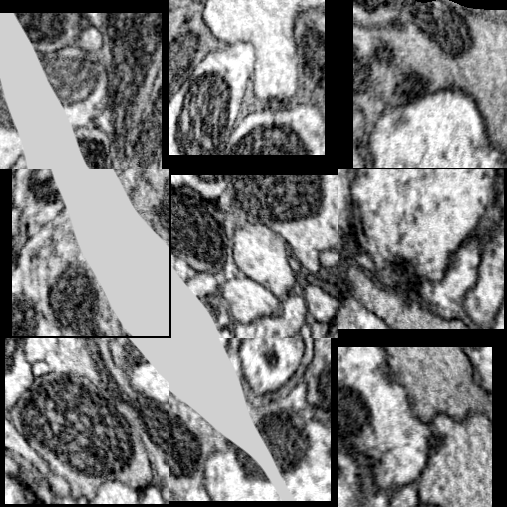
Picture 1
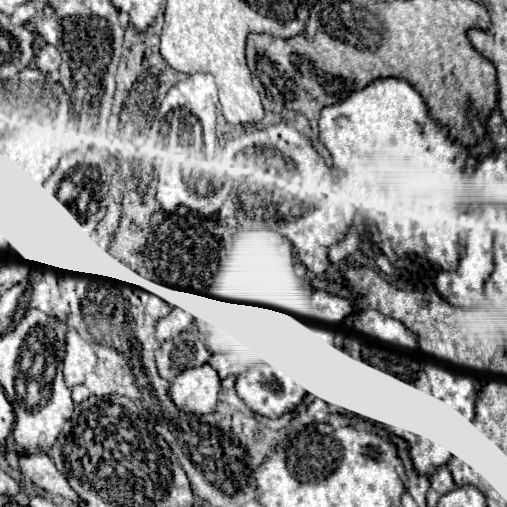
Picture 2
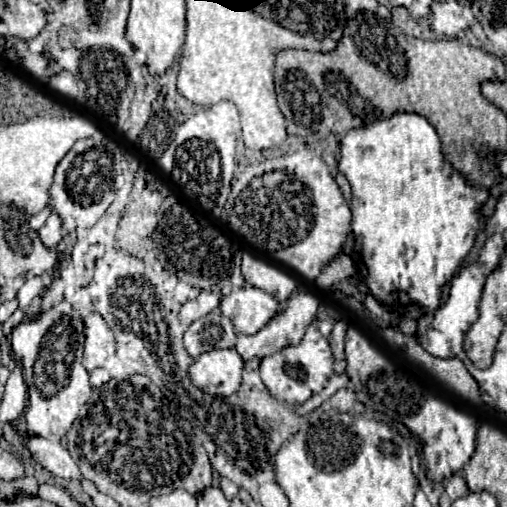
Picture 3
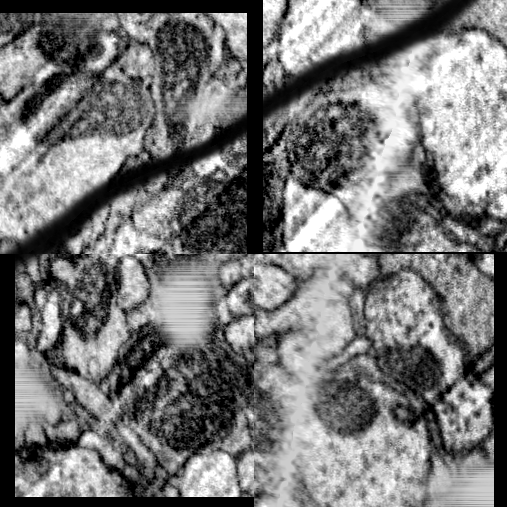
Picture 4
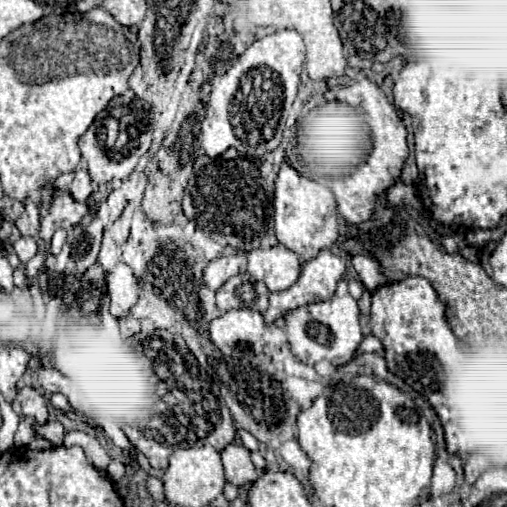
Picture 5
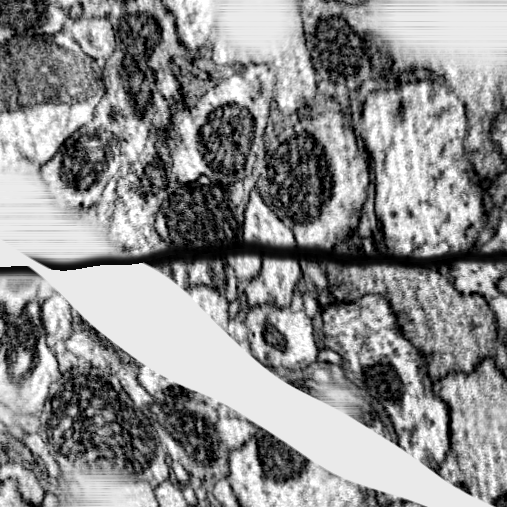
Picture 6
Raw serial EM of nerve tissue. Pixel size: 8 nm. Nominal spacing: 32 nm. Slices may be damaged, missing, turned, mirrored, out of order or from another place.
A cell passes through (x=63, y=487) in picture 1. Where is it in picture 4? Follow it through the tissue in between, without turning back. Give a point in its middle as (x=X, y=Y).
(x=150, y=461)

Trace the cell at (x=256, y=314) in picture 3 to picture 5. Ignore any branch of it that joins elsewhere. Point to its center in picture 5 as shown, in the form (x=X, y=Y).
(x=278, y=268)

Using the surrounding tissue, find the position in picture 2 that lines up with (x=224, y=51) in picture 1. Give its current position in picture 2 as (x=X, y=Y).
(x=186, y=84)

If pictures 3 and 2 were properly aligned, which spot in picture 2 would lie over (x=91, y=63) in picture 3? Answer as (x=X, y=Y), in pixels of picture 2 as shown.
(x=72, y=32)

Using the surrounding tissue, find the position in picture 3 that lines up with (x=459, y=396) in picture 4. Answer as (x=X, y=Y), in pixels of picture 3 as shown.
(x=443, y=422)

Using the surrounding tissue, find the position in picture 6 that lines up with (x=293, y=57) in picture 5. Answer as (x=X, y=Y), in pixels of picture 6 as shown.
(x=263, y=90)

